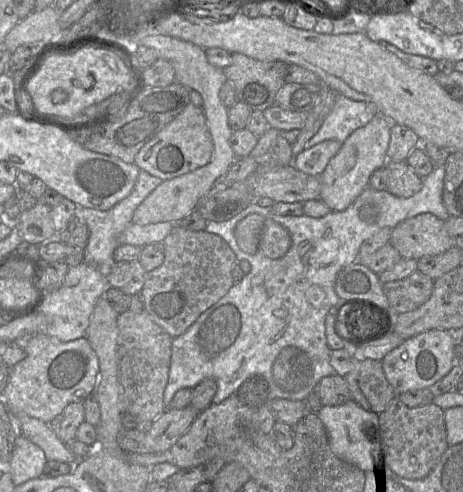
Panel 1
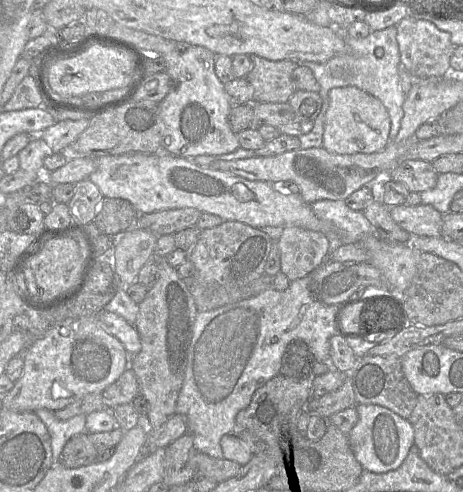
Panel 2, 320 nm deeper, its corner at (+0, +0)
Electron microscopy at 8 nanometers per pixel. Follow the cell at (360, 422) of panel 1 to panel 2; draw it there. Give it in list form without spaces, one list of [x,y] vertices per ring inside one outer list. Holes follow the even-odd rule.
[[[356,404],[358,421],[349,432],[350,446],[364,470],[386,473],[397,469],[414,446],[414,429],[408,419],[392,410],[373,404]]]

